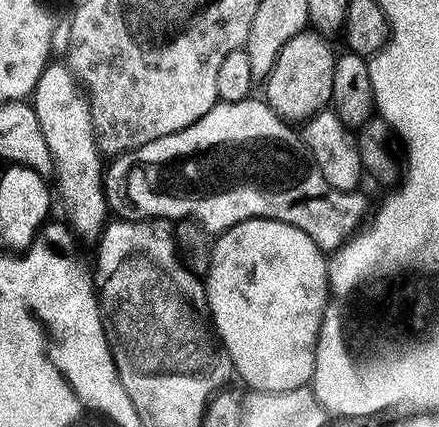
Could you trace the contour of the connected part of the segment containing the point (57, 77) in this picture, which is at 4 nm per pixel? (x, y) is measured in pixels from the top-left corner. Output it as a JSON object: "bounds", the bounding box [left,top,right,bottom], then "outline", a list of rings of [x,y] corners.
{"bounds":[31,66,111,241],"outline":[[[46,66],[45,72],[39,77],[37,88],[31,96],[31,106],[38,115],[39,127],[54,161],[55,182],[58,183],[55,191],[56,194],[57,191],[61,194],[61,199],[65,202],[65,211],[69,214],[68,226],[78,240],[97,241],[111,215],[106,188],[101,188],[103,156],[97,150],[93,118],[78,80],[68,66],[53,66]]]}

